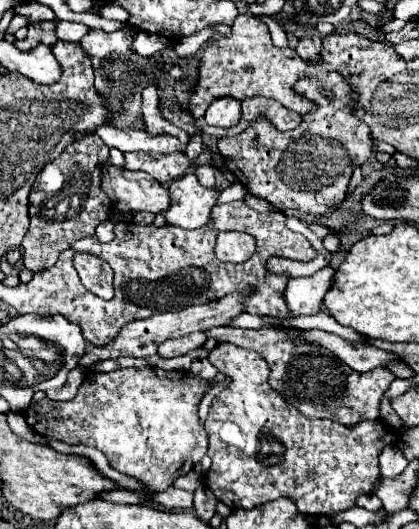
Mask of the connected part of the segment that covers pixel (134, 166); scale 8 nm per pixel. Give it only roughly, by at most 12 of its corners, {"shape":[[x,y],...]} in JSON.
{"shape":[[125,153],[125,169],[159,183],[185,175],[185,153]]}

